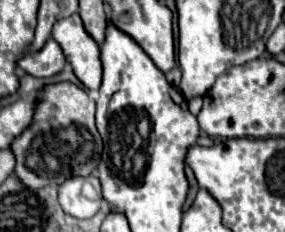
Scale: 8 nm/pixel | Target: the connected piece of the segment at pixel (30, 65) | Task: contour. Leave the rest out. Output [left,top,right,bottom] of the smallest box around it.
[17,38,65,78]

